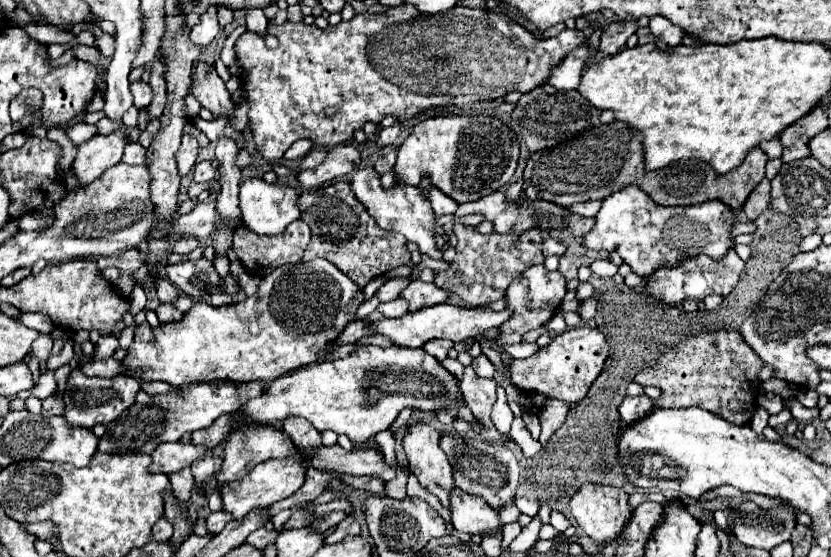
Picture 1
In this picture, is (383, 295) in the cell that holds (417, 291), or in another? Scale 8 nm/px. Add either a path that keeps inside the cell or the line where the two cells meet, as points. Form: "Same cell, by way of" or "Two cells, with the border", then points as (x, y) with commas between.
Two cells, with the border (401, 297), (403, 289), (406, 289), (407, 285), (410, 285), (410, 282), (414, 279), (414, 277)

